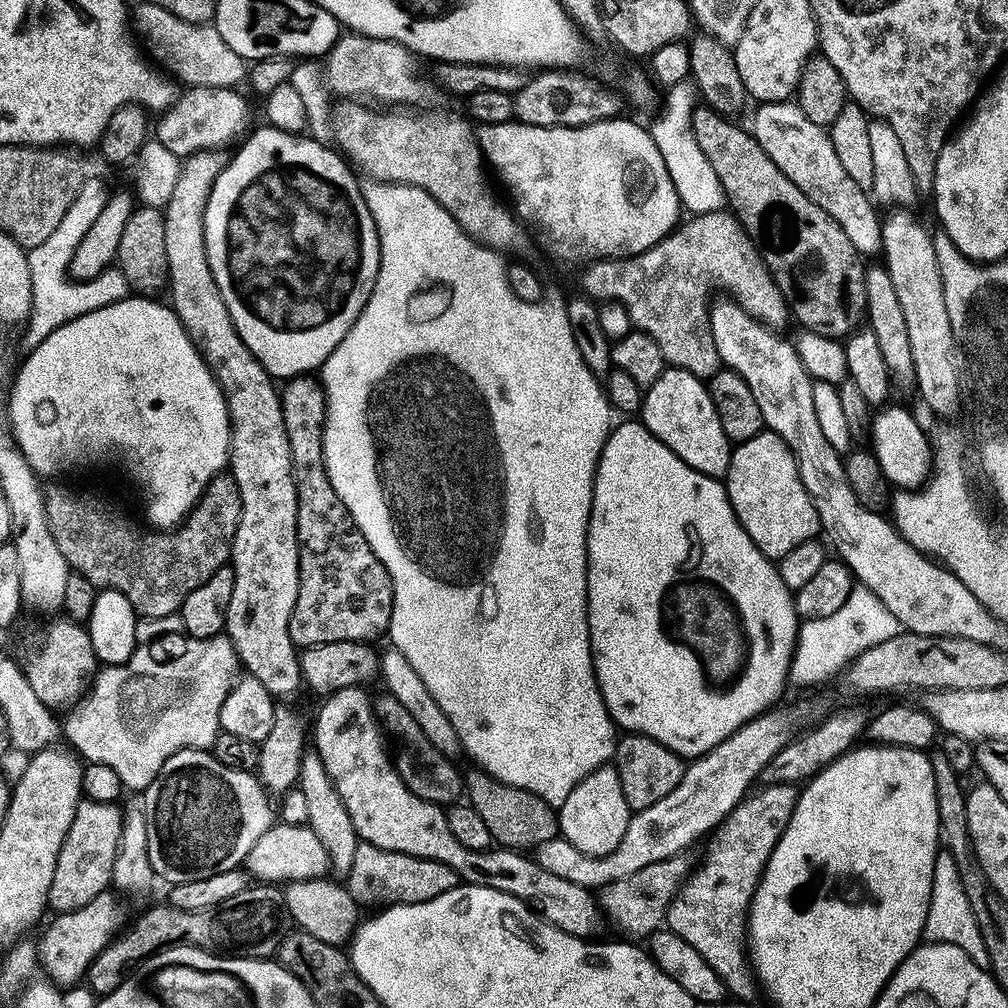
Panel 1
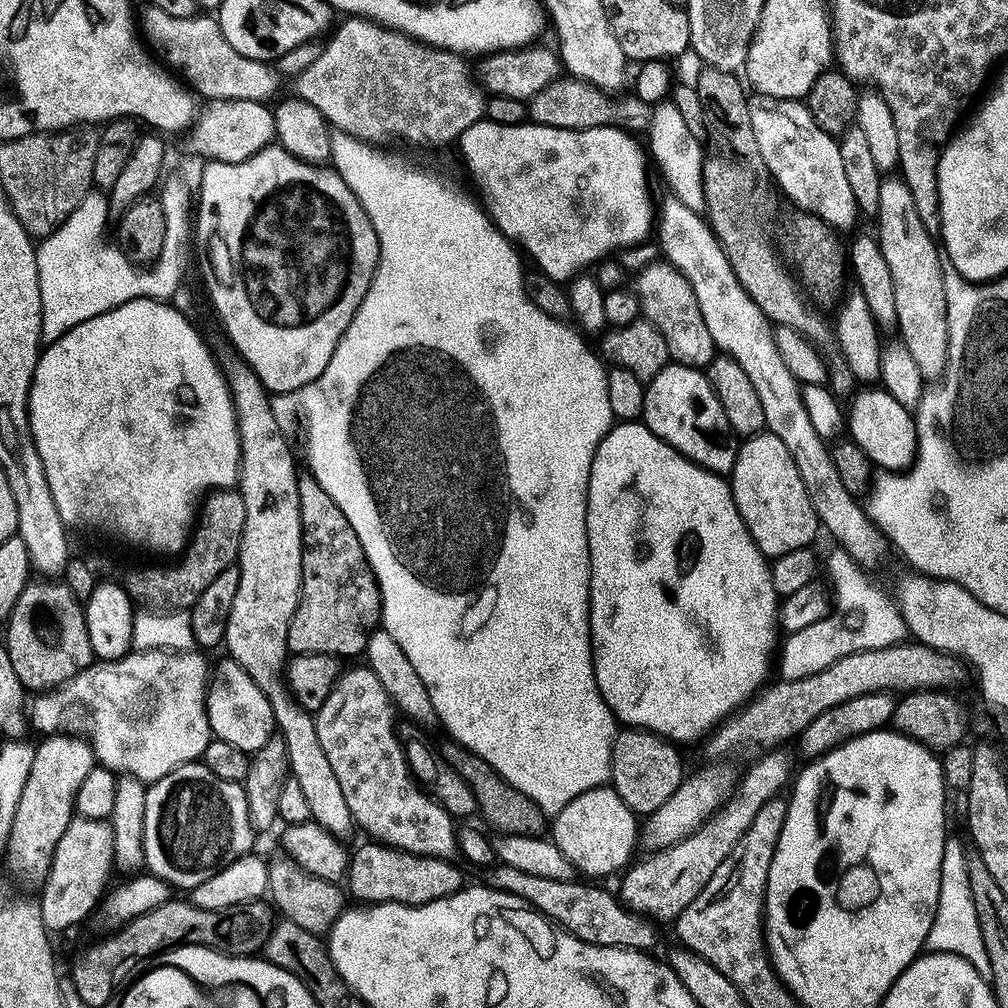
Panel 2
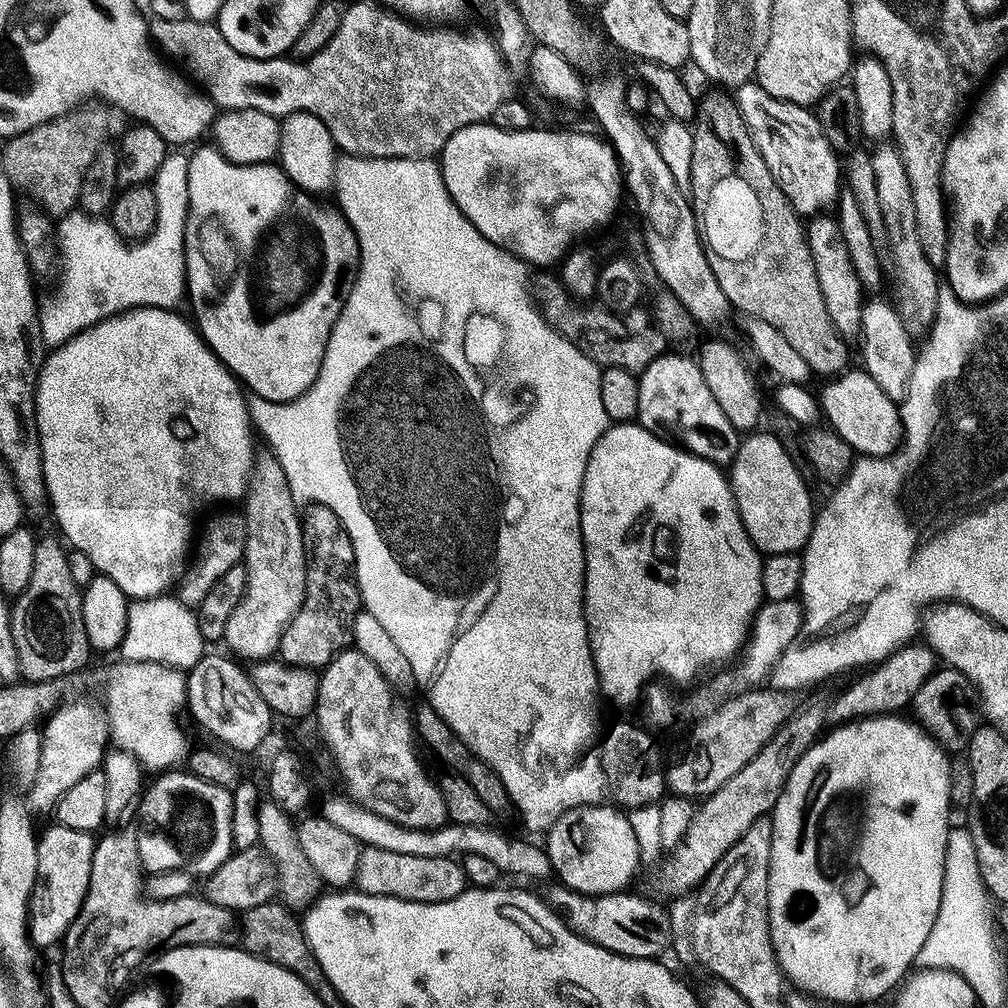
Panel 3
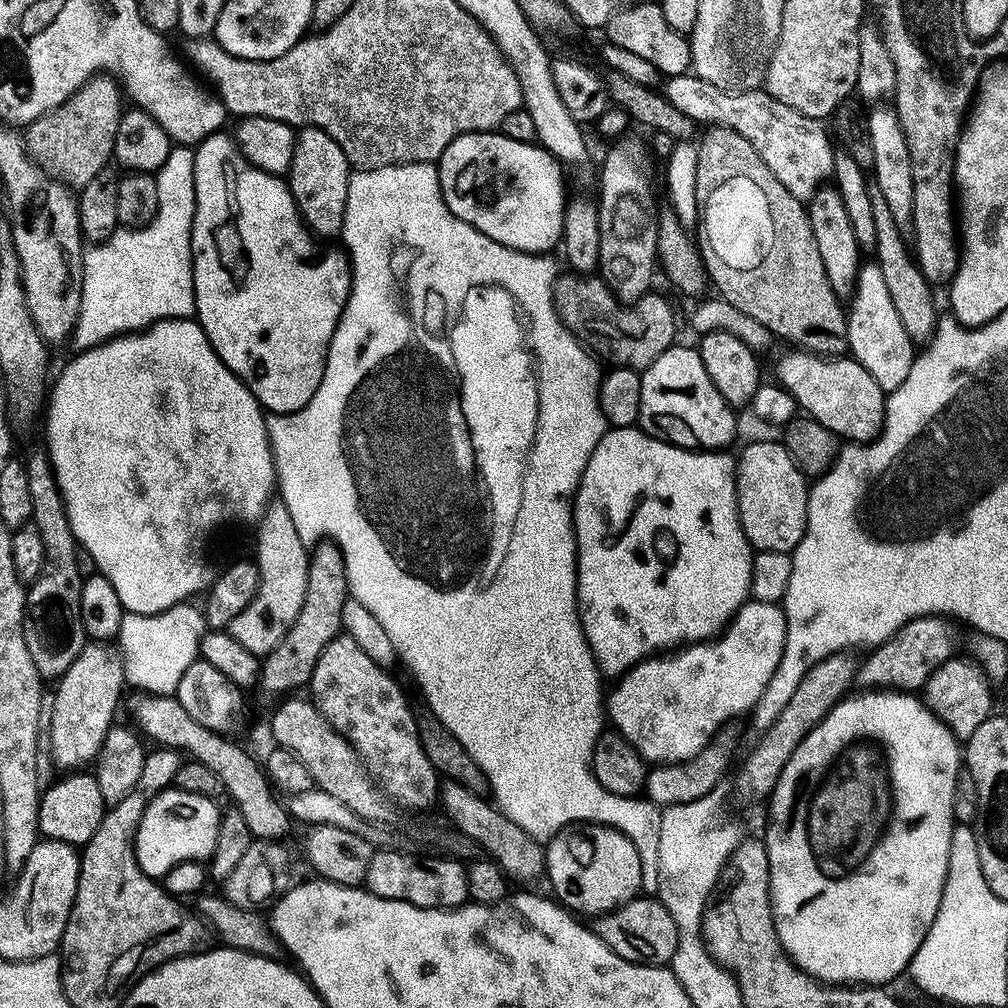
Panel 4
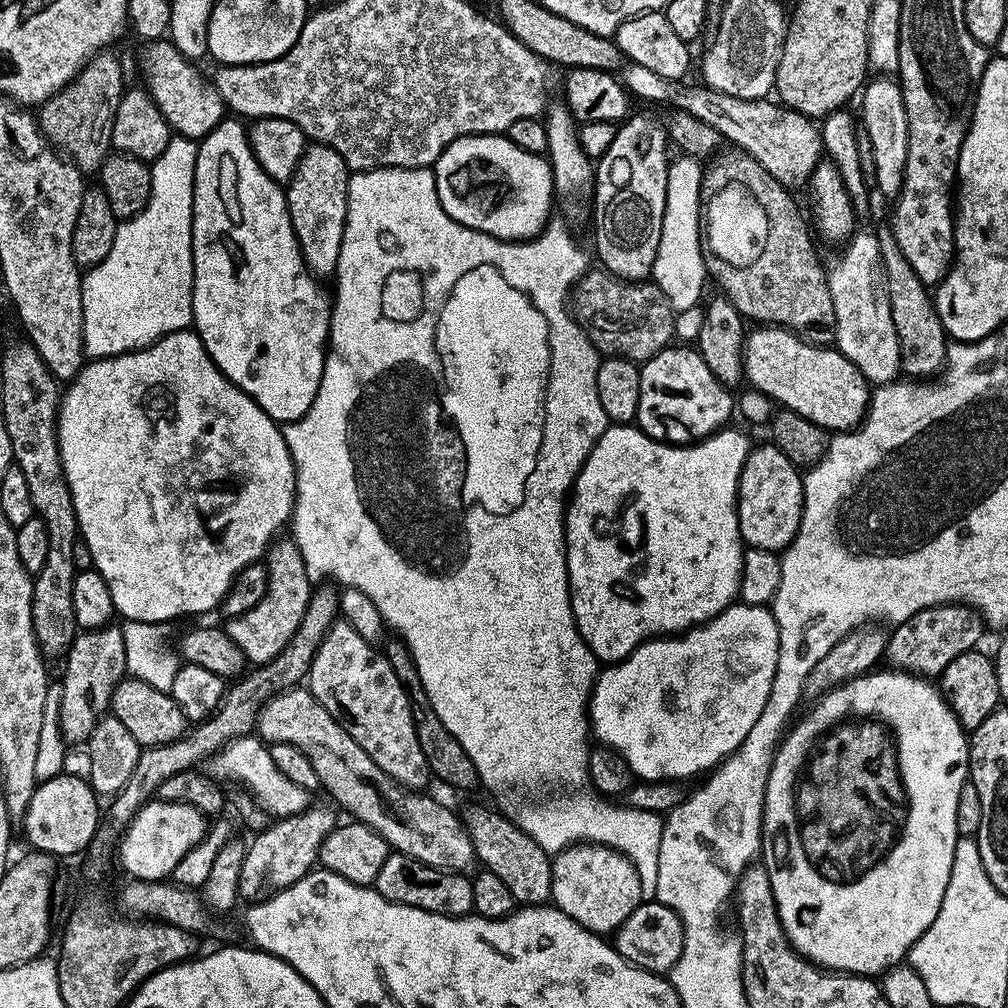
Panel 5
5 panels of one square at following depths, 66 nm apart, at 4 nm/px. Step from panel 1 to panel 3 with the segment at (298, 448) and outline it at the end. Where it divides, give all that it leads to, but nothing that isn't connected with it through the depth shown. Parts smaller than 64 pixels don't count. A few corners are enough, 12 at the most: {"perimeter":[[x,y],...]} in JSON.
{"perimeter":[[338,514],[302,516],[304,601],[278,656],[320,670],[352,644],[362,610]]}

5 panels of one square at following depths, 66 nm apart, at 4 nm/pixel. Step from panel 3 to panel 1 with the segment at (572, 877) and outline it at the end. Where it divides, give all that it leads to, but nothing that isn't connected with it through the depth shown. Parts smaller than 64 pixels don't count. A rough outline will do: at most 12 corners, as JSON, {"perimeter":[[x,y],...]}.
{"perimeter":[[614,766],[559,804],[559,835],[582,854],[618,850],[632,814]]}

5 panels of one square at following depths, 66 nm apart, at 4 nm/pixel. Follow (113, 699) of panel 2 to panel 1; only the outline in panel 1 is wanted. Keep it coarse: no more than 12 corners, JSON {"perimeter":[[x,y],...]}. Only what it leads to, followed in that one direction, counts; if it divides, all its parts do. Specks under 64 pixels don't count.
{"perimeter":[[172,632],[97,671],[62,720],[87,763],[151,789],[211,749],[241,668]]}

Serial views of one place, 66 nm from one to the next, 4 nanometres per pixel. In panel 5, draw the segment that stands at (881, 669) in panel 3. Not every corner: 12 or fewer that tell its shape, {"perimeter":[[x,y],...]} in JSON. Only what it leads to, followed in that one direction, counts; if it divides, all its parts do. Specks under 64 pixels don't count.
{"perimeter":[[939,604],[888,632],[893,669],[936,678],[973,651],[984,618]]}

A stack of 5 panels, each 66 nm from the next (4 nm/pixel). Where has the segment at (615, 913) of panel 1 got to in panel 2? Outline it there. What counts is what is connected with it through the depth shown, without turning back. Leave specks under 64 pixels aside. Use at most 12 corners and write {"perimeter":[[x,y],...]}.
{"perimeter":[[765,751],[685,840],[637,859],[618,896],[672,922],[794,767]]}

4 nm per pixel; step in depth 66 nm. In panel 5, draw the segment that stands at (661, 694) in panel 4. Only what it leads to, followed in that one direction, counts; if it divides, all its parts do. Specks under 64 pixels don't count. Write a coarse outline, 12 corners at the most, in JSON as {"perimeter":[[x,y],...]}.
{"perimeter":[[767,605],[599,669],[590,732],[644,782],[724,763],[769,697]]}

